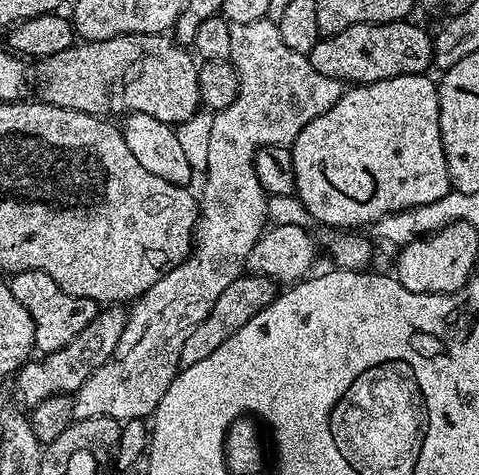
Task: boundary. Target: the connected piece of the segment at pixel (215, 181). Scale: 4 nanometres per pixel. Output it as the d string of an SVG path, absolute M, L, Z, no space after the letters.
M267 17L260 21L252 21L251 23L232 23L230 28L232 29L232 53L230 54L229 62L233 63L236 73L240 77L240 93L236 93L236 101L232 101L232 105L228 105L228 109L219 111L214 115L214 120L210 126L208 161L204 168L206 184L202 187L202 195L200 194L198 225L192 236L190 255L180 265L176 265L172 270L165 272L160 277L160 281L156 281L156 285L152 285L152 289L148 289L139 299L133 300L126 316L124 333L120 333L120 341L116 341L116 349L104 361L104 365L100 365L94 370L88 377L88 381L84 381L84 385L80 385L80 389L73 392L75 419L112 417L119 421L125 421L128 419L145 420L147 417L153 416L154 410L158 408L160 401L164 397L164 393L168 393L168 385L172 385L172 381L178 376L180 352L184 341L188 341L188 333L192 333L192 329L196 329L196 325L200 325L200 321L204 321L204 317L208 317L208 313L212 313L212 305L216 305L216 297L220 297L220 293L224 293L224 289L228 289L228 285L232 285L232 281L236 281L244 274L246 262L256 245L256 241L262 236L262 232L267 230L268 216L266 214L266 204L268 196L256 175L254 154L262 147L284 147L293 144L294 139L300 133L300 129L304 129L304 125L308 125L308 121L320 117L320 113L324 113L332 105L336 105L336 101L342 96L344 84L341 81L324 77L324 73L316 73L316 69L312 69L307 56L296 53L294 50L288 49L288 45L284 45L284 40L280 38L280 29L273 18Z

